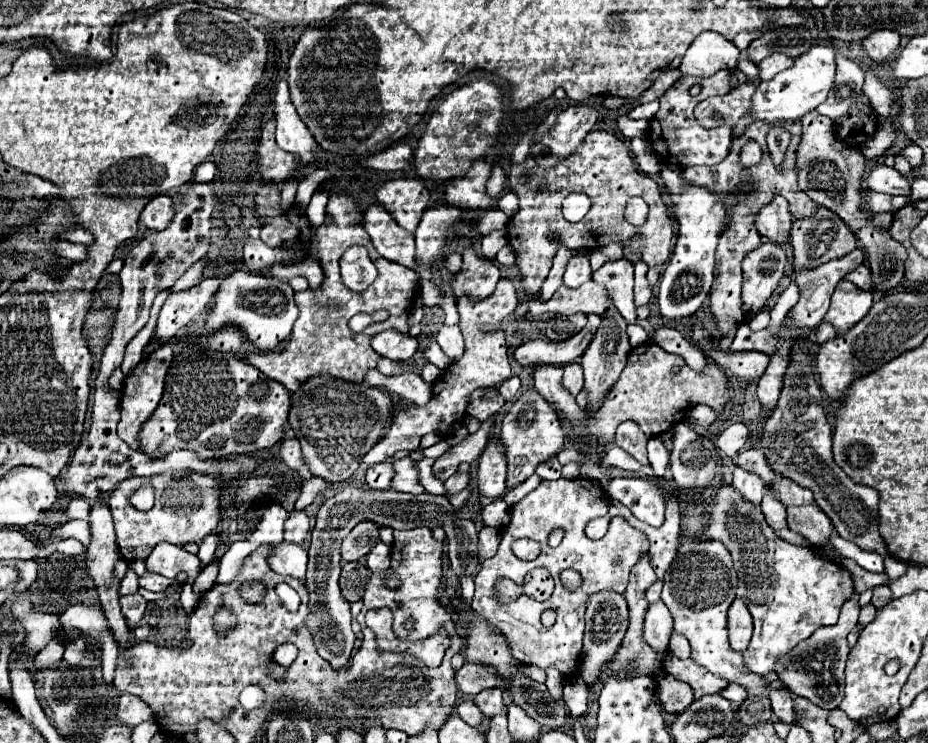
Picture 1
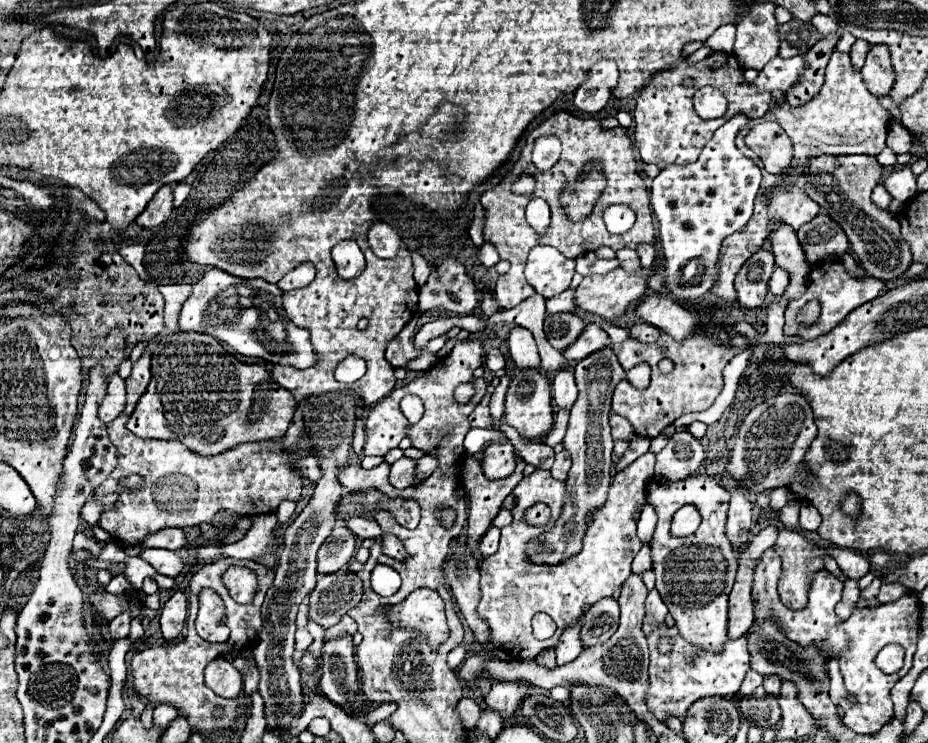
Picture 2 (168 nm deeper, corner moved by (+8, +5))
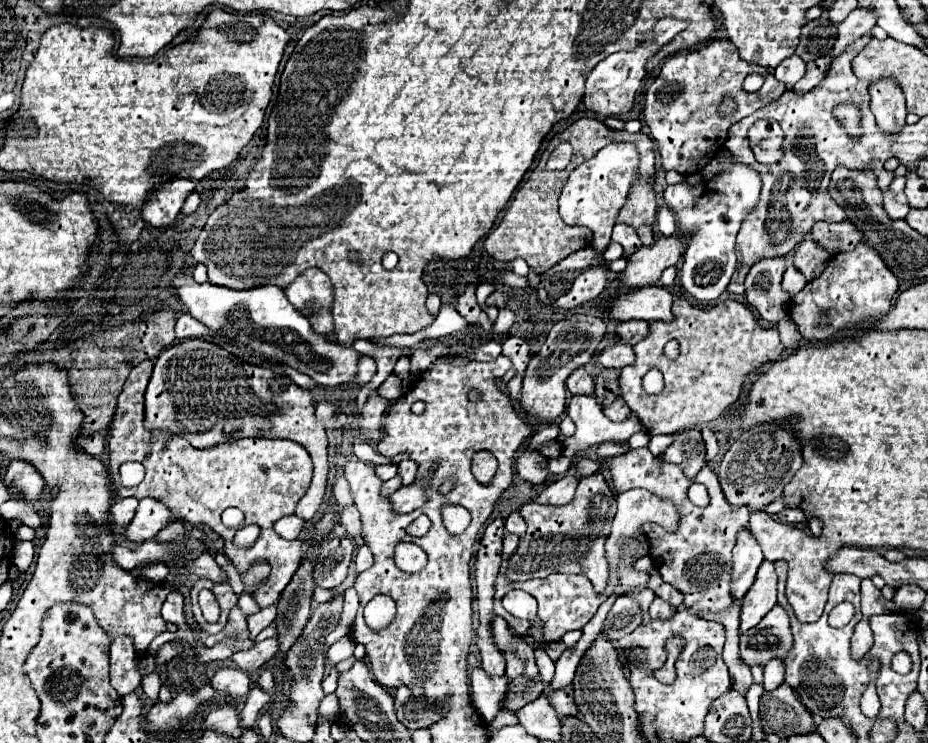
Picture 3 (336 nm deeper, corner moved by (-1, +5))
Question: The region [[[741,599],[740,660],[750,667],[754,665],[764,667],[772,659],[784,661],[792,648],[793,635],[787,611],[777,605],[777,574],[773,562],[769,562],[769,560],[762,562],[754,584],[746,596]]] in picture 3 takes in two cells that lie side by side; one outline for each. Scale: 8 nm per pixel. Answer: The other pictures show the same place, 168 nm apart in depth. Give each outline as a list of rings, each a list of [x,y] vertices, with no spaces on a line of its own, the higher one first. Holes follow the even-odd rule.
[[[764,560],[758,569],[756,580],[746,596],[741,597],[740,633],[754,629],[777,605],[777,574],[774,563]]]
[[[776,605],[754,629],[740,633],[740,660],[750,667],[764,667],[772,659],[784,661],[793,644],[790,628],[787,611]]]

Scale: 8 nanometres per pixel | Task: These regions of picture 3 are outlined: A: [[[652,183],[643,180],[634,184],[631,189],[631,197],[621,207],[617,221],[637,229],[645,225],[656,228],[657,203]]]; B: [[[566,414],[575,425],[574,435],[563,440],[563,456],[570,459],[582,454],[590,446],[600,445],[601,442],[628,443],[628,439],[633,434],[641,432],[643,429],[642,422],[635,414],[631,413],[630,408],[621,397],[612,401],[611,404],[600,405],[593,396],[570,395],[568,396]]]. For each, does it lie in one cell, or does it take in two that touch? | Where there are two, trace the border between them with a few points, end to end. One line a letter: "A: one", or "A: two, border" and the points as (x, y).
A: one
B: two, border (601, 405), (601, 411), (614, 421), (621, 421), (631, 413)

